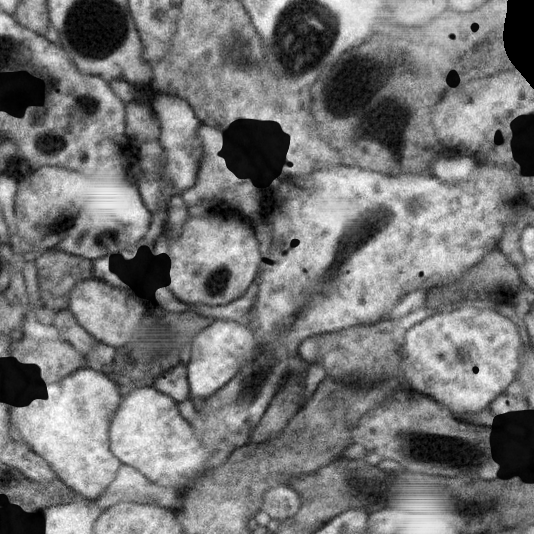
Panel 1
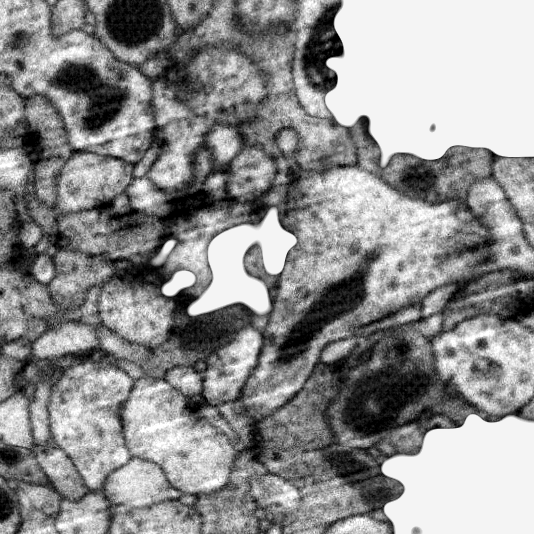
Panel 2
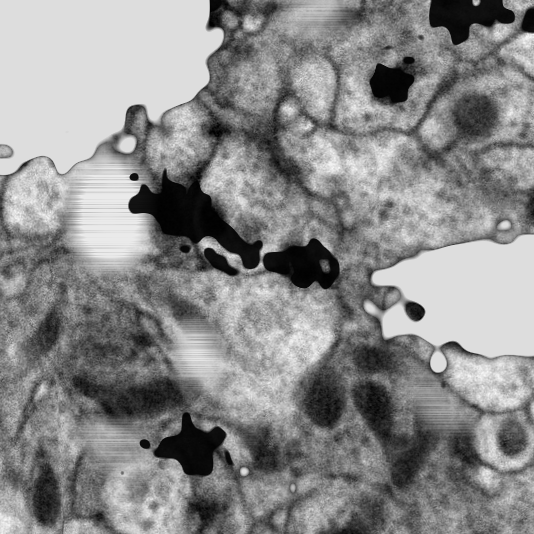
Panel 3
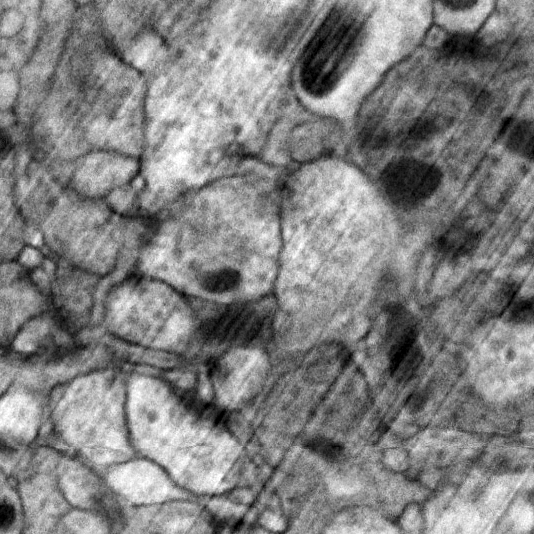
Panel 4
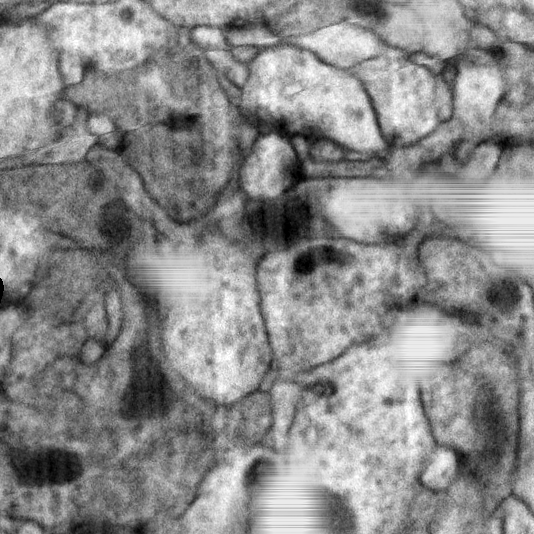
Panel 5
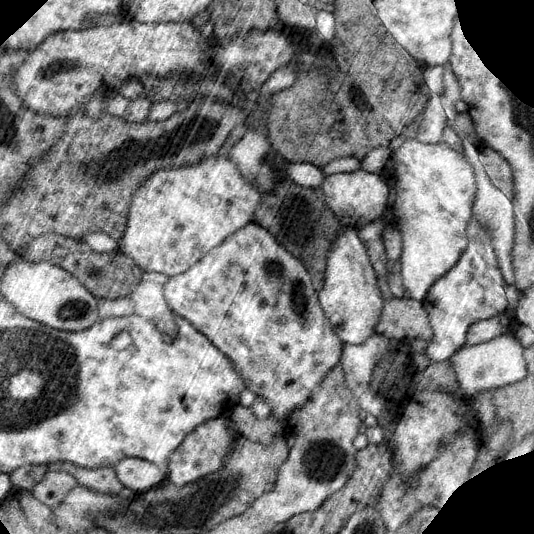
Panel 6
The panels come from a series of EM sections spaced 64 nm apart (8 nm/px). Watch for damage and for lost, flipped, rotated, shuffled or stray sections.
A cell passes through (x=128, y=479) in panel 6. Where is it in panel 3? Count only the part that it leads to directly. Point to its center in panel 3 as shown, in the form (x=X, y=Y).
(x=434, y=136)

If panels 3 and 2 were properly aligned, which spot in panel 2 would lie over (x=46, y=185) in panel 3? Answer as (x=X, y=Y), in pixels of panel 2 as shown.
(x=185, y=448)

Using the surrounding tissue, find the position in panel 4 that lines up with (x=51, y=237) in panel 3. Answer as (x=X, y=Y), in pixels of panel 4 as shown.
(x=237, y=445)

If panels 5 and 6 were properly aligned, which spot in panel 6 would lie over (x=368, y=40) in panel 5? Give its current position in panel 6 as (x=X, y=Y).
(x=510, y=240)

